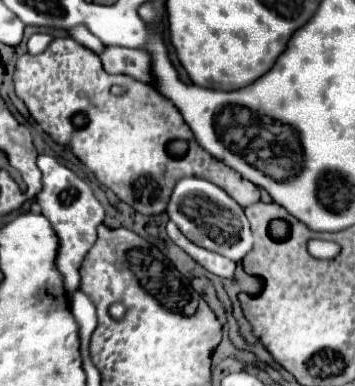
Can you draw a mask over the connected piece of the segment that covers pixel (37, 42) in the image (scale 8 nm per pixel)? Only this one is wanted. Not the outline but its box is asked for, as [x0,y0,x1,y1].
[28,34,54,54]

